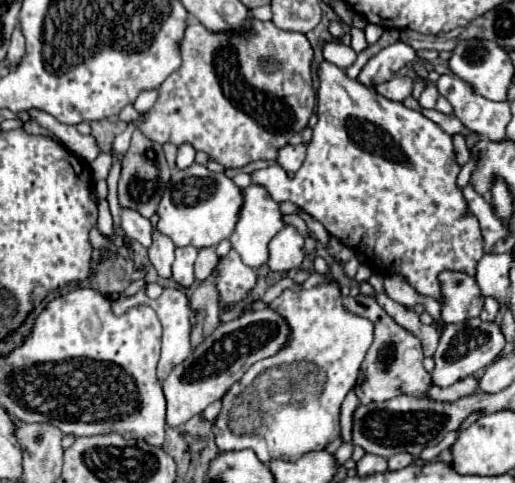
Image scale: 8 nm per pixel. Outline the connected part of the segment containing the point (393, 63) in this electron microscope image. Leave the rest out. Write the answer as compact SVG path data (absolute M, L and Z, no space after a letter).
M395 42L387 48L383 48L379 54L375 54L363 66L363 70L357 76L357 82L367 88L375 88L377 84L391 80L397 74L397 70L401 70L403 66L407 66L413 60L417 60L415 50L403 42Z

